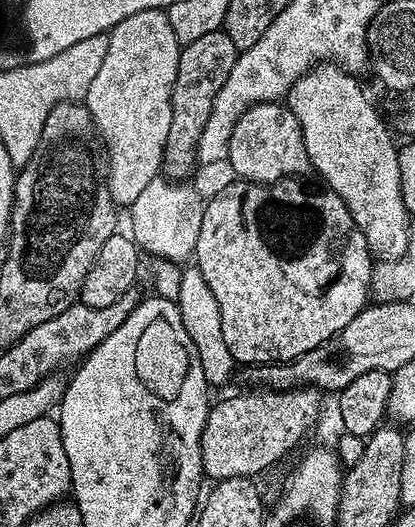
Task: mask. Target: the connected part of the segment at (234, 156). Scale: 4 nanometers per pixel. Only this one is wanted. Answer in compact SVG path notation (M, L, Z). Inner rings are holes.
M281 101L260 103L249 107L247 113L243 113L243 117L239 119L231 135L228 159L234 166L237 179L250 183L278 183L286 177L301 177L304 176L304 171L308 172L311 167L307 149L304 147L303 129L300 128L295 113Z

